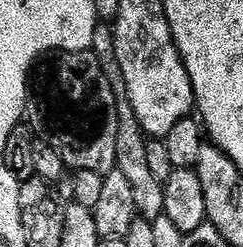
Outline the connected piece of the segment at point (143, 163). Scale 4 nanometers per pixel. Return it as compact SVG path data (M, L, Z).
M98 27L95 31L91 53L103 74L104 80L108 81L109 88L113 90L114 98L116 98L115 104L119 119L119 135L115 135L116 168L123 171L124 177L129 180L131 192L135 198L138 218L152 222L165 215L165 208L163 207L165 186L162 178L160 176L157 178L157 173L153 170L152 163L149 162L150 142L146 138L139 119L135 119L135 111L131 107L131 103L125 97L127 95L127 83L123 83L123 71L119 71L119 59L115 59L112 28Z

